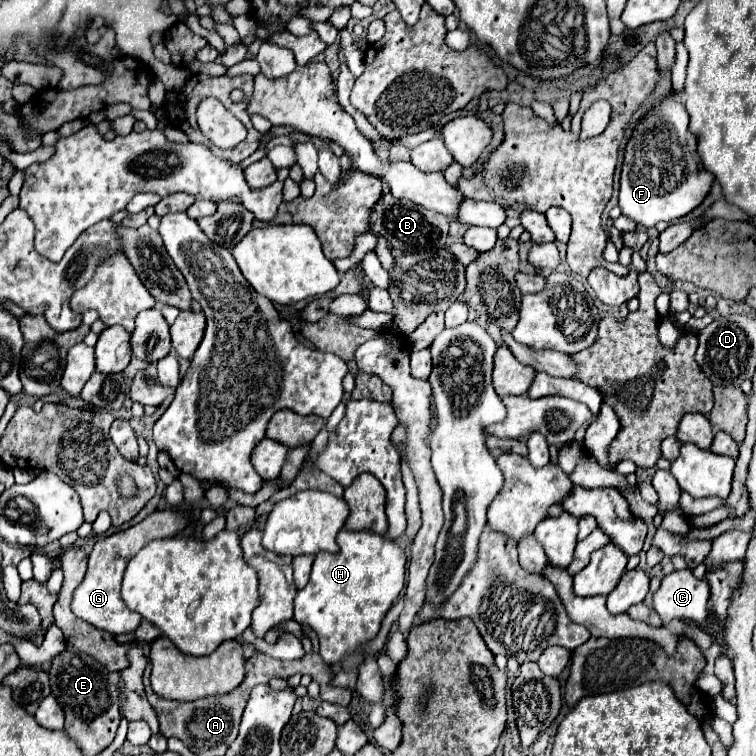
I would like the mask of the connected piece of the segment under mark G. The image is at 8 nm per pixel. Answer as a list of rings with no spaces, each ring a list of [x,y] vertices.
[[[156,510],[150,516],[146,516],[142,522],[138,522],[136,526],[132,526],[132,530],[128,528],[128,530],[116,532],[110,538],[98,540],[96,546],[94,546],[94,550],[92,550],[92,554],[90,554],[90,560],[88,560],[86,578],[82,580],[82,584],[74,592],[72,612],[80,620],[92,624],[98,630],[106,630],[106,632],[112,632],[112,634],[134,632],[138,628],[138,624],[140,624],[142,618],[140,618],[138,612],[132,612],[124,604],[124,600],[120,596],[120,584],[122,584],[124,568],[126,568],[128,560],[132,556],[136,556],[136,552],[140,548],[144,548],[150,540],[174,536],[176,532],[184,530],[186,526],[188,526],[188,522],[180,514],[176,514],[174,510]]]

